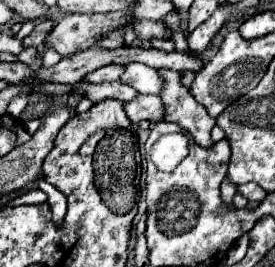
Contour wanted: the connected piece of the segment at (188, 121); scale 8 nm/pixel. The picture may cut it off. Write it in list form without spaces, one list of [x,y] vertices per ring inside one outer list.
[[[160,69],[160,73],[164,75],[166,81],[166,87],[162,89],[162,97],[168,105],[168,113],[164,121],[180,123],[200,147],[212,147],[210,131],[216,125],[216,121],[188,91],[184,91],[176,71]]]

